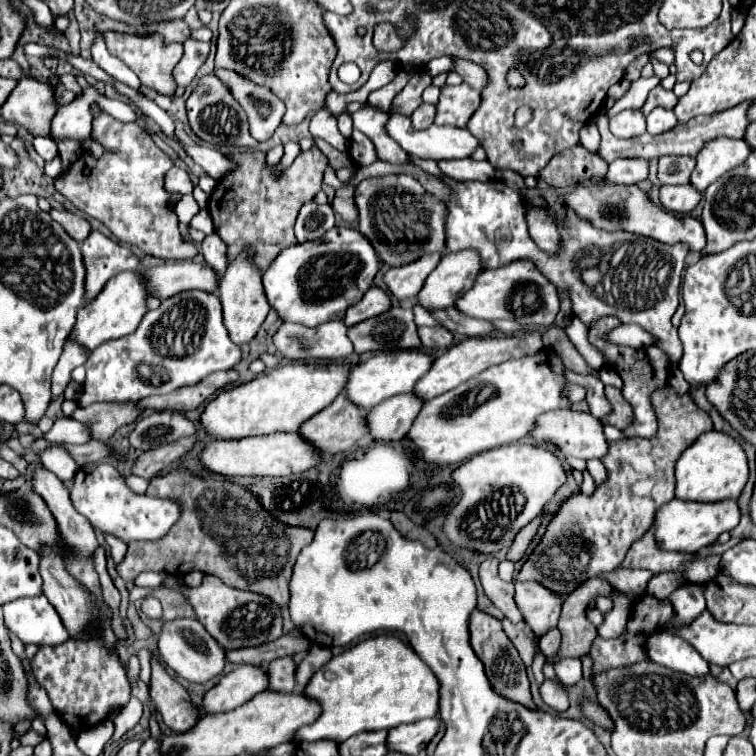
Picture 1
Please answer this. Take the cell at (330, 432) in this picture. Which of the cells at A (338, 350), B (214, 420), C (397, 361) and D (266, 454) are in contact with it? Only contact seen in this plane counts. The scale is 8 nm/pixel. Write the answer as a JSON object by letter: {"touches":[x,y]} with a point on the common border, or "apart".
{"A":"apart","B":{"touches":[319,411]},"C":{"touches":[353,401]},"D":{"touches":[309,444]}}

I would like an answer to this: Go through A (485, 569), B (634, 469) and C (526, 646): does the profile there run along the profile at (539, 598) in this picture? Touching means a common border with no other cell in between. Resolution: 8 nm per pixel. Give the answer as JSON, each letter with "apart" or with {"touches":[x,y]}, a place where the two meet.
{"A":{"touches":[515,601]},"B":{"touches":[541,585]},"C":{"touches":[530,627]}}

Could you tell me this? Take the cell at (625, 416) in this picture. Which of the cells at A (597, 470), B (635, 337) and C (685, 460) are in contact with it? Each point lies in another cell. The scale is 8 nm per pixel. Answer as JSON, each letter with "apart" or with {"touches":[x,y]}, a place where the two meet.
{"A":"apart","B":"apart","C":"apart"}

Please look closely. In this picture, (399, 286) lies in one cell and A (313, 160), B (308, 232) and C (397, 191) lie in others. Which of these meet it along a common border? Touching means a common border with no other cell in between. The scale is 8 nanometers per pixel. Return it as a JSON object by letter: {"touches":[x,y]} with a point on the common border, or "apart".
{"A":"apart","B":"apart","C":{"touches":[416,260]}}

